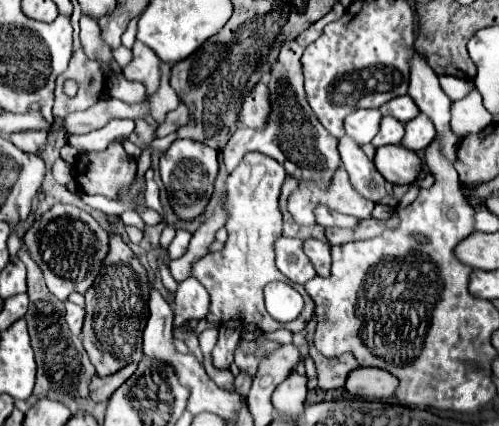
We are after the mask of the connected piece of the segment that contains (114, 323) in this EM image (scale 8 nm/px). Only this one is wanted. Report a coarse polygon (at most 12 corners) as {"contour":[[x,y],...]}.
{"contour":[[111,236],[85,292],[83,346],[99,376],[141,362],[147,272]]}

